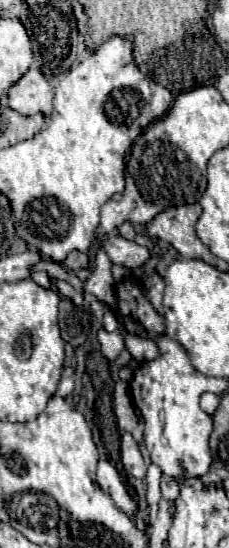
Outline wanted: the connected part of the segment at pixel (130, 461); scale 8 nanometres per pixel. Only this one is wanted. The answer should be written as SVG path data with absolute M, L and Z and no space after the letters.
M131 434L121 436L121 460L125 466L125 472L133 478L145 478L147 464L143 462L143 456L139 452L137 442L133 440Z

